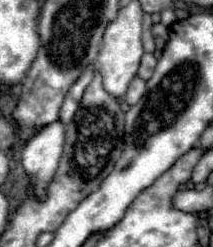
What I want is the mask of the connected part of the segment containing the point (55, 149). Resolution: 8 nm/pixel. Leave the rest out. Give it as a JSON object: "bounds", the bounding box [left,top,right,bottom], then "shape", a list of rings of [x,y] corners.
{"bounds":[21,120,65,198],"shape":[[[61,120],[51,122],[37,130],[23,148],[21,164],[31,180],[31,188],[39,198],[45,198],[45,190],[57,170],[65,140],[65,126]]]}

